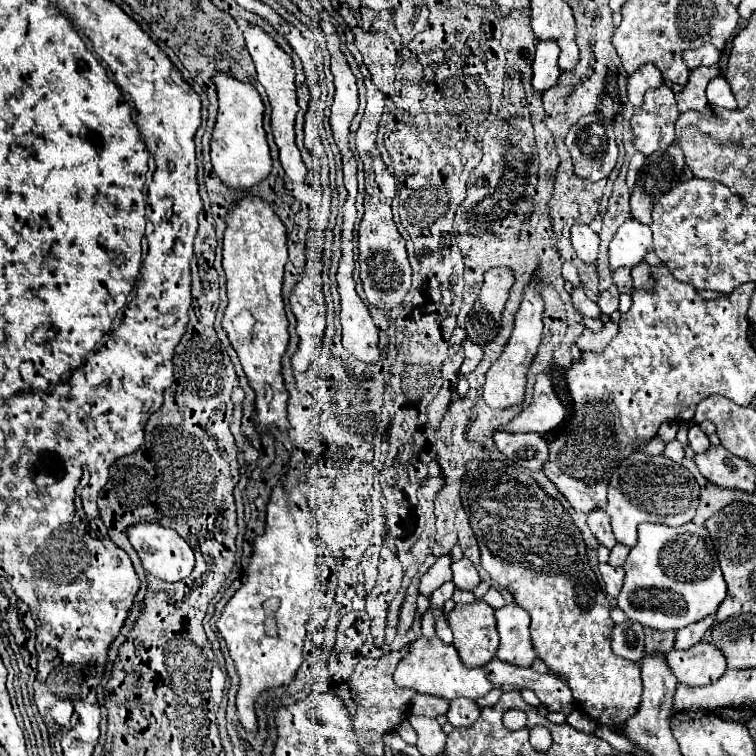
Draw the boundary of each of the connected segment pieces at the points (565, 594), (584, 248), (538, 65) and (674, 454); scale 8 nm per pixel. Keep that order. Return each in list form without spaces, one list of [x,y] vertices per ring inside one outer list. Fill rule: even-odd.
[[[480,461],[474,469],[466,469],[460,499],[480,545],[482,567],[492,581],[506,587],[514,595],[516,603],[532,617],[530,635],[538,657],[546,663],[550,673],[566,677],[576,705],[580,705],[586,715],[590,715],[598,725],[606,725],[614,733],[626,737],[624,721],[636,715],[642,695],[640,665],[620,659],[610,649],[614,627],[610,603],[588,563],[584,539],[580,529],[572,523],[572,517],[566,513],[560,501],[552,499],[524,469],[506,465],[504,461]]]
[[[574,225],[572,227],[572,247],[576,251],[576,255],[588,263],[588,265],[596,265],[598,259],[598,235],[588,227],[588,225]]]
[[[538,41],[536,45],[536,57],[532,63],[532,85],[536,91],[546,91],[550,89],[558,77],[560,77],[560,67],[558,67],[558,55],[560,47],[556,47],[556,41]]]
[[[674,439],[674,441],[670,441],[670,443],[666,445],[664,455],[666,455],[668,459],[676,461],[676,463],[682,463],[682,459],[684,459],[684,449],[682,449],[682,445],[680,445],[680,443]]]

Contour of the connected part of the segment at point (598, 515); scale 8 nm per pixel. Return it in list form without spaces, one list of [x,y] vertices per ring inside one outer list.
[[[602,507],[588,513],[588,525],[590,525],[590,531],[596,535],[596,539],[604,547],[612,549],[616,545],[616,537],[614,537],[614,533],[610,529],[610,519],[608,519],[608,515],[606,515],[606,511]]]

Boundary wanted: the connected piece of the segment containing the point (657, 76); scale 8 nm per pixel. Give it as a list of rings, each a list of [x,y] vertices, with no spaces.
[[[646,63],[646,65],[640,65],[630,77],[628,77],[628,97],[630,97],[630,103],[638,109],[642,99],[644,99],[644,93],[648,89],[656,89],[664,83],[662,79],[662,73],[652,65],[652,63]]]

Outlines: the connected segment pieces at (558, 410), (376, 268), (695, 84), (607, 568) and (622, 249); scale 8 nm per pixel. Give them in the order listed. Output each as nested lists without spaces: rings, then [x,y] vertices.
[[[540,373],[536,377],[534,385],[534,399],[526,411],[522,411],[518,417],[514,417],[504,431],[520,431],[520,433],[540,433],[546,435],[552,429],[556,429],[566,417],[566,409],[560,403],[552,379],[548,373]]]
[[[358,63],[360,71],[364,75],[364,85],[366,85],[366,111],[362,115],[360,127],[356,131],[356,151],[364,163],[364,175],[366,175],[366,195],[364,195],[364,217],[358,229],[358,241],[360,241],[360,279],[364,285],[364,295],[370,305],[378,309],[394,309],[404,303],[404,297],[410,289],[412,283],[412,269],[408,263],[406,255],[406,241],[398,233],[394,221],[392,221],[392,209],[390,203],[396,195],[396,183],[394,177],[388,173],[386,165],[380,159],[380,153],[374,145],[376,141],[376,129],[378,121],[384,109],[384,97],[372,83],[372,77],[366,69],[366,65]]]
[[[698,67],[696,71],[692,71],[692,75],[688,77],[686,87],[676,95],[678,101],[678,109],[680,113],[684,111],[702,111],[708,105],[706,99],[706,85],[718,75],[718,67]]]
[[[600,565],[600,573],[602,579],[606,583],[606,591],[610,597],[618,597],[620,595],[620,587],[624,581],[624,569],[622,567],[612,567],[612,565]]]
[[[626,219],[620,229],[616,231],[608,255],[610,255],[610,267],[634,267],[638,265],[646,253],[652,251],[652,231],[648,225],[636,221],[636,219]]]

